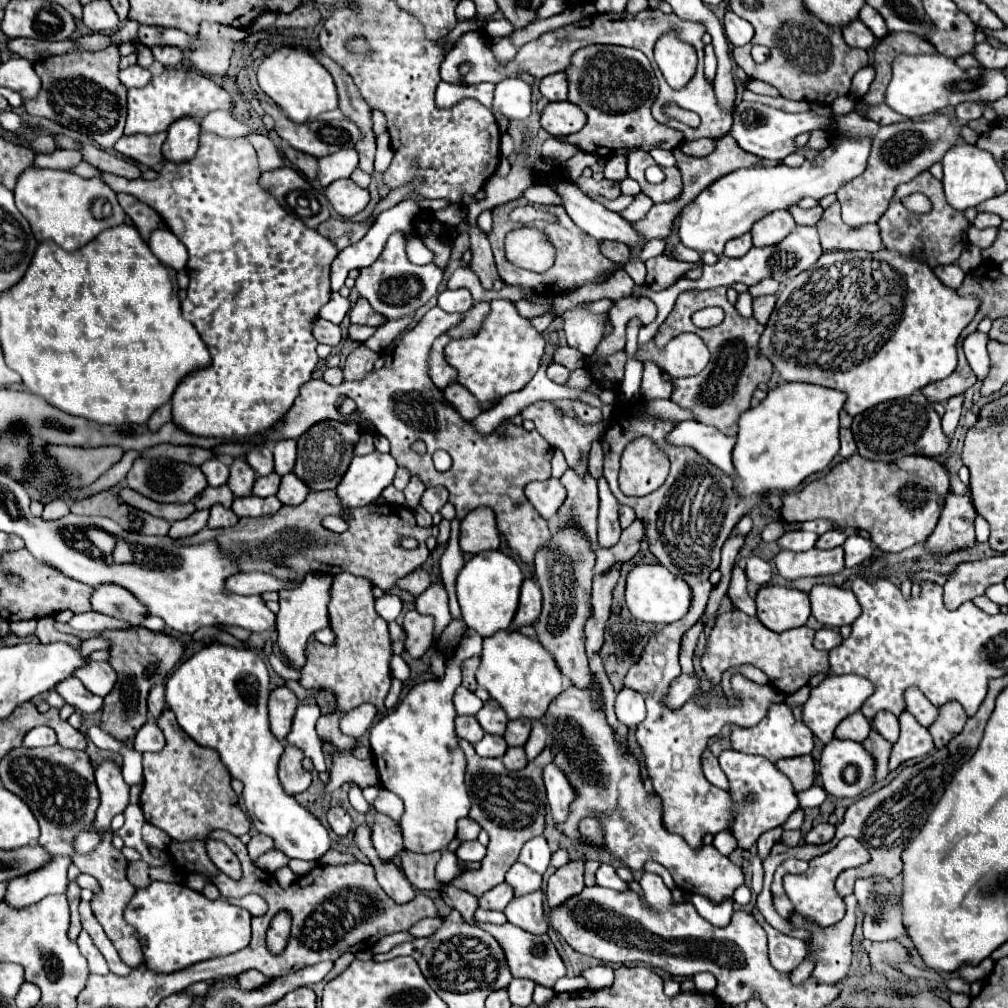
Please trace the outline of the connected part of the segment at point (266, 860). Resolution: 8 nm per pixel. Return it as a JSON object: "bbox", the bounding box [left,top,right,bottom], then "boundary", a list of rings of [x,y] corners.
{"bbox":[257,850,289,872],"boundary":[[[269,850],[269,852],[265,852],[265,854],[257,860],[257,866],[259,866],[261,870],[275,872],[277,868],[287,866],[287,862],[289,862],[289,858],[287,858],[283,852],[279,852],[279,850]]]}

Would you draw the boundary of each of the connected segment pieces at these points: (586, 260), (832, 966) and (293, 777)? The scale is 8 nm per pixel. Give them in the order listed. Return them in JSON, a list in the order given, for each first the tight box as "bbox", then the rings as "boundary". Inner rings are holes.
[{"bbox":[487,198,617,294],"boundary":[[[517,198],[509,204],[501,204],[501,206],[495,206],[493,208],[493,228],[491,232],[487,234],[491,246],[493,246],[493,254],[495,254],[495,262],[497,262],[497,270],[499,270],[499,276],[503,282],[511,284],[511,286],[521,286],[521,288],[529,288],[529,290],[537,290],[537,294],[563,294],[563,292],[569,292],[569,288],[577,286],[577,284],[589,284],[589,282],[595,282],[599,276],[611,276],[617,272],[617,264],[609,258],[605,258],[601,254],[601,248],[599,248],[599,242],[595,238],[591,238],[589,234],[585,234],[583,230],[579,230],[573,220],[567,216],[567,212],[563,210],[563,206],[541,206],[545,212],[551,212],[557,220],[555,222],[543,222],[543,220],[537,220],[537,222],[529,222],[527,226],[533,226],[537,230],[541,230],[547,240],[553,244],[553,248],[557,250],[555,254],[555,264],[551,270],[543,272],[543,274],[537,274],[537,272],[529,272],[529,270],[521,270],[517,266],[513,266],[507,258],[505,258],[505,250],[503,250],[503,242],[505,242],[505,236],[507,232],[511,232],[517,224],[509,222],[509,212],[517,206],[525,206],[529,204],[525,198]]]},{"bbox":[789,894,857,984],"boundary":[[[851,894],[851,896],[845,896],[845,906],[847,906],[847,912],[845,912],[845,918],[841,922],[837,922],[835,926],[817,926],[815,922],[809,922],[803,914],[797,914],[793,912],[789,922],[795,926],[795,928],[803,928],[809,932],[809,938],[805,938],[805,946],[807,946],[807,960],[811,960],[815,964],[813,972],[811,972],[811,978],[815,978],[817,982],[823,982],[823,984],[835,984],[837,980],[845,978],[847,970],[849,970],[849,964],[851,964],[851,936],[853,936],[853,928],[855,928],[855,908],[857,908],[857,898]]]},{"bbox":[279,746,311,796],"boundary":[[[285,746],[285,752],[279,760],[279,780],[289,796],[307,790],[307,786],[311,784],[311,774],[303,770],[301,760],[303,760],[301,750],[297,750],[295,746]]]}]

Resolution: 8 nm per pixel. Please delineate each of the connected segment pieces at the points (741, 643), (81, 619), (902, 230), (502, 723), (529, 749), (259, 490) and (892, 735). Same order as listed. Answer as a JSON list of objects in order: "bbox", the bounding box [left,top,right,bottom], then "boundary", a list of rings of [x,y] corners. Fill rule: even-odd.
[{"bbox":[701,610,829,694],"boundary":[[[729,610],[719,614],[713,628],[709,630],[707,650],[701,658],[701,666],[705,670],[705,676],[717,684],[721,680],[723,670],[741,664],[753,664],[761,668],[769,676],[769,682],[775,682],[779,690],[791,694],[801,686],[805,686],[815,674],[829,672],[827,652],[819,652],[813,648],[813,636],[815,630],[807,626],[777,634],[765,628],[757,618],[749,618],[741,610]]]},{"bbox":[69,611,129,632],"boundary":[[[95,611],[74,615],[69,621],[69,625],[79,632],[99,632],[105,628],[129,628],[129,624],[119,622],[117,618],[111,618],[111,616],[103,616]]]},{"bbox":[877,170,971,268],"boundary":[[[925,170],[919,174],[919,178],[913,178],[911,182],[905,182],[895,190],[891,204],[889,204],[887,212],[879,218],[877,226],[881,230],[881,240],[887,250],[899,252],[901,256],[903,254],[921,256],[929,268],[937,268],[939,264],[953,264],[961,256],[961,252],[965,248],[957,248],[957,244],[967,238],[967,230],[971,224],[961,210],[947,206],[947,202],[943,198],[941,182],[929,170]],[[913,192],[923,192],[925,196],[929,196],[929,200],[933,202],[933,210],[929,214],[915,216],[901,204],[901,198],[907,194],[913,194]]]},{"bbox":[477,700,507,736],"boundary":[[[487,700],[487,702],[485,702],[485,706],[477,712],[477,720],[479,720],[481,728],[483,728],[487,734],[503,736],[505,726],[507,726],[507,716],[503,714],[501,706],[495,704],[493,700]]]},{"bbox":[523,720,547,760],"boundary":[[[533,720],[533,730],[531,730],[531,736],[527,740],[527,744],[523,746],[525,748],[525,754],[529,760],[533,760],[543,748],[547,746],[547,732],[545,732],[545,726],[541,720]]]},{"bbox":[253,474,279,496],"boundary":[[[269,474],[269,476],[259,476],[255,486],[253,486],[253,494],[255,496],[273,496],[279,490],[279,476],[277,474]]]},{"bbox":[873,712,899,742],"boundary":[[[879,712],[875,718],[873,718],[873,726],[875,730],[879,730],[879,734],[883,734],[883,738],[887,738],[889,742],[897,742],[899,738],[899,720],[895,714],[891,712]]]}]

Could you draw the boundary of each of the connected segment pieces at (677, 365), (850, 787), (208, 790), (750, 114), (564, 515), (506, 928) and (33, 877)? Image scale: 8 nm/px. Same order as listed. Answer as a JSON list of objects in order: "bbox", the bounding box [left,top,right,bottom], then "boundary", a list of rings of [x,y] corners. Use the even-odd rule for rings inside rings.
[{"bbox":[635,334,709,378],"boundary":[[[679,334],[663,350],[649,342],[635,352],[637,360],[653,360],[661,370],[667,370],[675,378],[691,377],[699,374],[709,362],[709,350],[697,334]]]},{"bbox":[819,738,875,798],"boundary":[[[835,738],[821,752],[819,774],[827,794],[835,798],[859,798],[869,786],[875,784],[875,758],[863,748],[861,742]],[[849,764],[859,768],[855,784],[847,784],[843,780],[843,770]]]},{"bbox":[141,708,251,842],"boundary":[[[165,708],[155,722],[163,730],[165,748],[143,756],[145,784],[141,792],[141,810],[145,820],[179,842],[205,838],[215,828],[227,830],[235,836],[247,834],[251,820],[239,808],[239,798],[231,788],[231,776],[219,754],[193,742],[177,726],[175,714],[169,708]]]},{"bbox":[731,102,827,162],"boundary":[[[739,102],[733,112],[733,128],[731,136],[739,142],[739,146],[759,158],[771,158],[781,162],[785,156],[795,152],[793,138],[803,132],[813,132],[817,128],[827,128],[827,120],[823,116],[817,116],[815,112],[801,112],[801,114],[789,114],[759,102]]]},{"bbox":[557,468,597,546],"boundary":[[[569,468],[561,476],[561,484],[567,490],[567,498],[557,512],[557,524],[567,524],[567,518],[573,520],[591,546],[597,546],[597,480],[591,474],[579,476]]]},{"bbox":[483,924,565,988],"boundary":[[[485,924],[483,926],[489,934],[493,934],[499,944],[503,946],[505,954],[507,954],[507,962],[509,962],[509,968],[513,972],[515,978],[529,978],[533,980],[535,984],[541,984],[545,988],[553,988],[555,982],[559,978],[565,976],[565,964],[563,960],[559,958],[553,942],[549,940],[547,934],[543,936],[535,936],[535,934],[529,934],[513,924],[503,924],[503,926],[493,926],[493,924]]]},{"bbox":[5,856,71,908],"boundary":[[[55,856],[35,872],[13,878],[7,886],[5,900],[13,908],[23,908],[31,906],[33,902],[39,902],[47,894],[63,894],[69,884],[67,878],[69,864],[71,864],[69,856]]]}]

